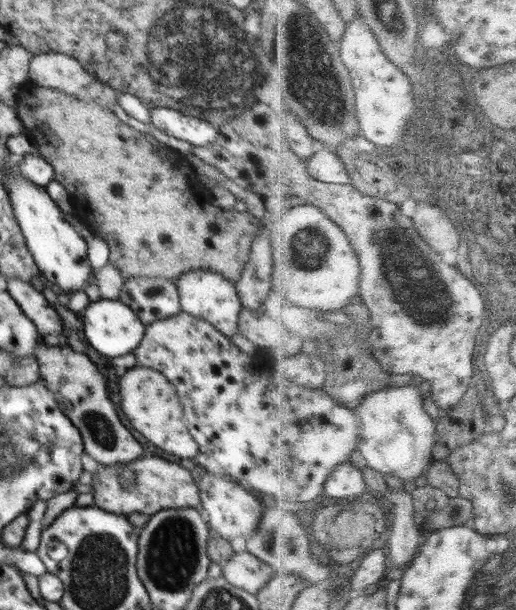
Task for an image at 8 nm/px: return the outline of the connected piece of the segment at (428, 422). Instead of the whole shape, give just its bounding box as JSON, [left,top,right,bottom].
[355,384,439,483]

